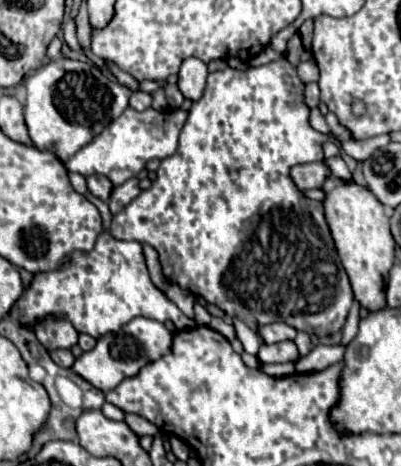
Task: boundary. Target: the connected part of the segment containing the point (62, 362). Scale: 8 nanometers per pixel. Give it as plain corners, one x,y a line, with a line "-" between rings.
55,349
55,351
51,351
49,353
51,355
51,359
59,365
59,367
71,367
73,363
75,363
75,357
73,357
73,353
69,351
69,349

